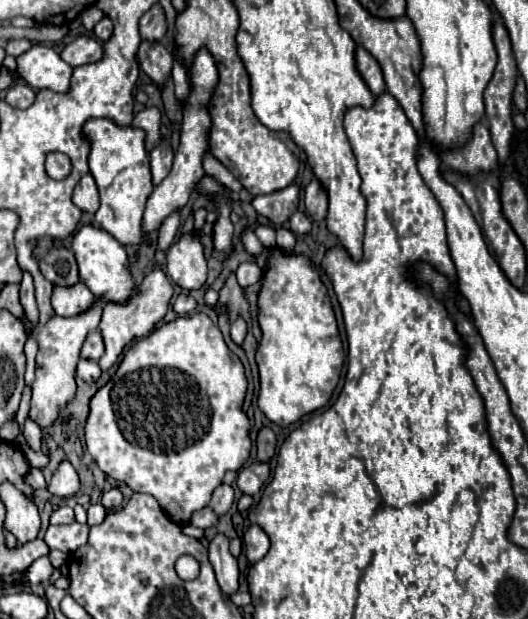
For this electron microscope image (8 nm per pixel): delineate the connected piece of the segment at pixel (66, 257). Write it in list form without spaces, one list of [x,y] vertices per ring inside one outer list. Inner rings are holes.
[[[39,239],[39,243],[35,243],[35,259],[39,259],[43,277],[53,285],[73,285],[79,281],[73,251],[57,247],[55,239]]]

